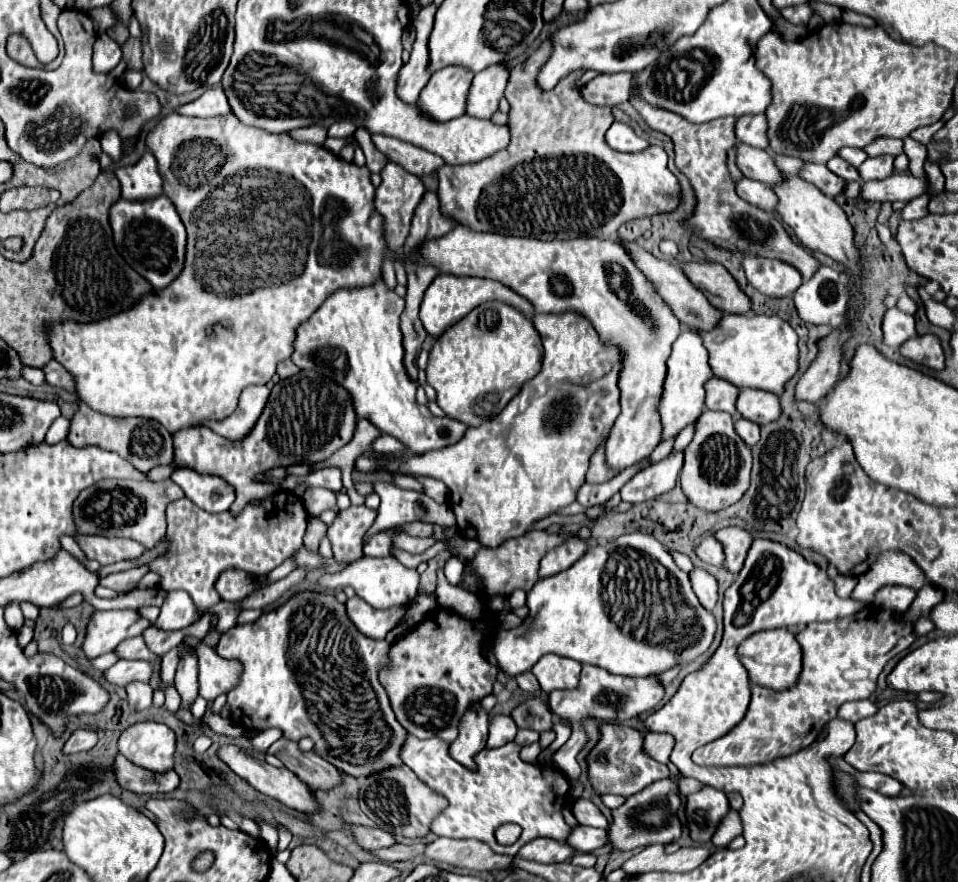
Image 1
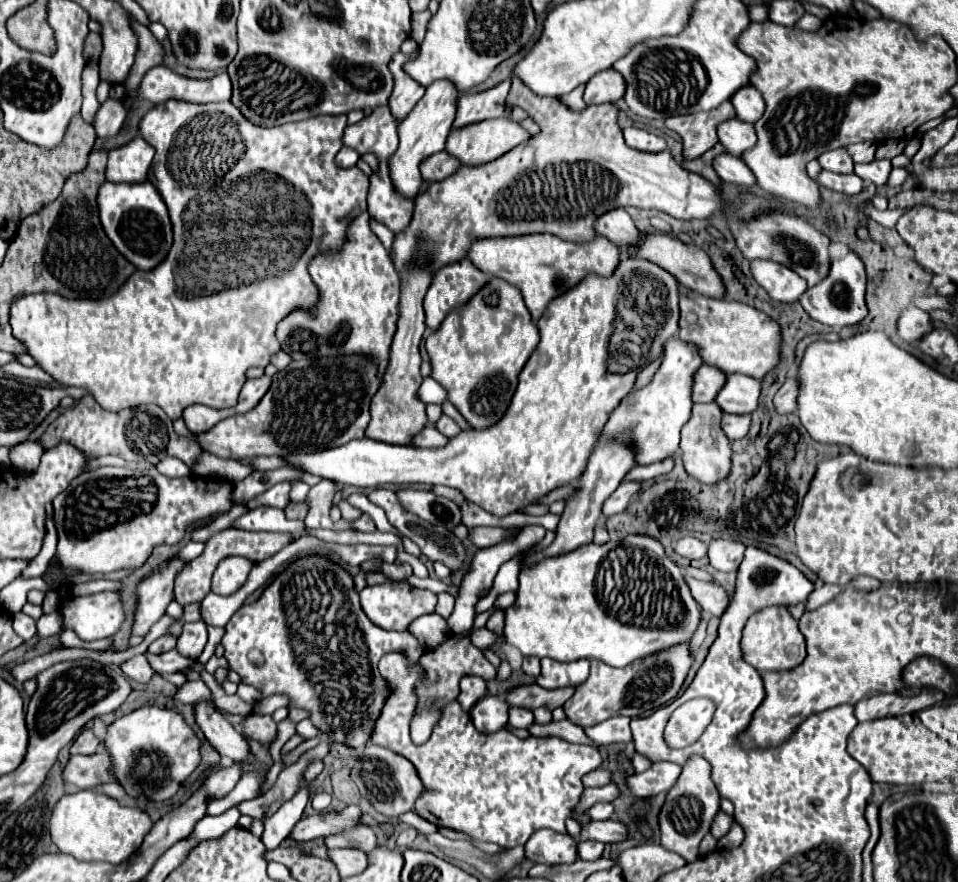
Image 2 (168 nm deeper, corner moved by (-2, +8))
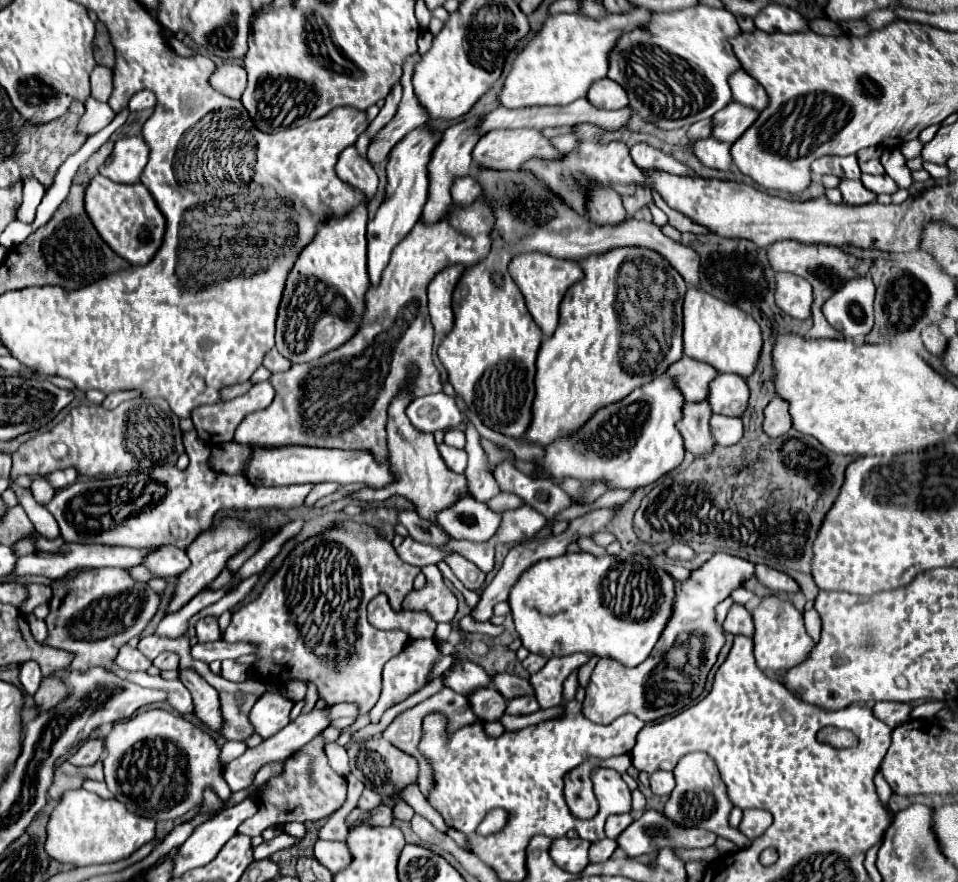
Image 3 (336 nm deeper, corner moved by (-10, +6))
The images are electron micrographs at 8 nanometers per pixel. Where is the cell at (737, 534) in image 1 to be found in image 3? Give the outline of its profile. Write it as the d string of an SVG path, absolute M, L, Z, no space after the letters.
M716 553L710 561L692 571L690 579L676 583L674 613L652 655L632 669L618 665L618 661L600 659L586 687L582 715L598 725L608 725L618 715L626 713L650 723L668 715L676 715L692 705L704 691L706 677L724 645L724 629L716 625L714 607L752 575L754 565L750 561L728 553Z

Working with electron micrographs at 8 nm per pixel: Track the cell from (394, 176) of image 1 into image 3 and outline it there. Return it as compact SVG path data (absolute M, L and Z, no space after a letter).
M394 85L394 89L390 91L390 95L386 97L386 103L384 103L384 107L380 109L378 117L376 117L376 119L368 125L368 129L366 129L370 141L374 141L374 137L378 137L378 133L392 121L392 117L394 117L396 111L398 111L400 97L402 97L402 87L400 87L400 85Z

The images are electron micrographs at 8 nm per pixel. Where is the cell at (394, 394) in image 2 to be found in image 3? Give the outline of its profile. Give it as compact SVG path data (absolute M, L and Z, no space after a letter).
M402 387L394 395L394 399L388 407L386 445L388 445L390 465L392 465L394 473L402 473L402 495L418 507L418 513L422 513L422 517L434 521L434 513L438 513L438 509L452 505L466 491L466 479L464 479L464 475L452 473L446 467L446 463L442 461L442 457L436 449L434 435L422 433L410 423L410 419L406 417L406 407L410 405L410 401L412 401L412 393L408 387Z

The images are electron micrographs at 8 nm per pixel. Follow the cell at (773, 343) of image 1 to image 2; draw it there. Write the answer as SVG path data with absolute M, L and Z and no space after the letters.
M704 295L680 297L680 333L684 343L694 343L706 365L728 373L742 373L762 379L780 361L778 325L762 311L728 299L712 299Z

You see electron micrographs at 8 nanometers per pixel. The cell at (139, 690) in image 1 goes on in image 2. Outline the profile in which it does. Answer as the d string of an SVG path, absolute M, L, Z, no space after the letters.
M134 655L134 657L130 657L128 661L124 661L120 665L120 669L122 669L124 675L128 675L130 679L134 679L138 683L148 683L150 677L154 675L154 669L150 669L150 663L148 663L146 655Z

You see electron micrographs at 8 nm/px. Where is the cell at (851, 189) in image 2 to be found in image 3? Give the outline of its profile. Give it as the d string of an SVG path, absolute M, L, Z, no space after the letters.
M842 179L838 185L844 203L848 205L864 205L864 203L872 203L876 201L876 193L870 193L870 189L866 189L862 185L862 181L852 181L852 179Z

